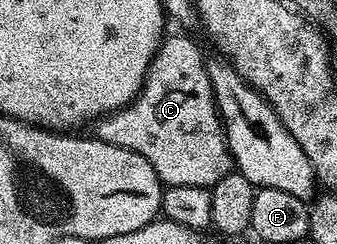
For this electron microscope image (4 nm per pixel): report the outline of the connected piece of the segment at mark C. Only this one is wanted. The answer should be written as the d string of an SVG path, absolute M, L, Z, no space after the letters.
M166 37L162 41L161 47L158 48L157 54L153 57L153 64L149 67L149 75L145 78L145 85L140 94L133 99L132 103L125 107L124 110L118 110L115 114L117 122L113 120L101 120L96 123L95 134L103 142L109 142L113 146L122 146L128 150L133 150L139 156L143 156L155 168L155 172L161 178L165 186L178 186L179 184L195 184L196 186L207 186L212 188L223 176L227 176L233 169L233 156L229 152L229 146L225 143L225 128L221 125L221 115L217 112L217 104L213 100L213 85L209 79L207 69L207 58L201 55L201 50L189 38L172 38Z

